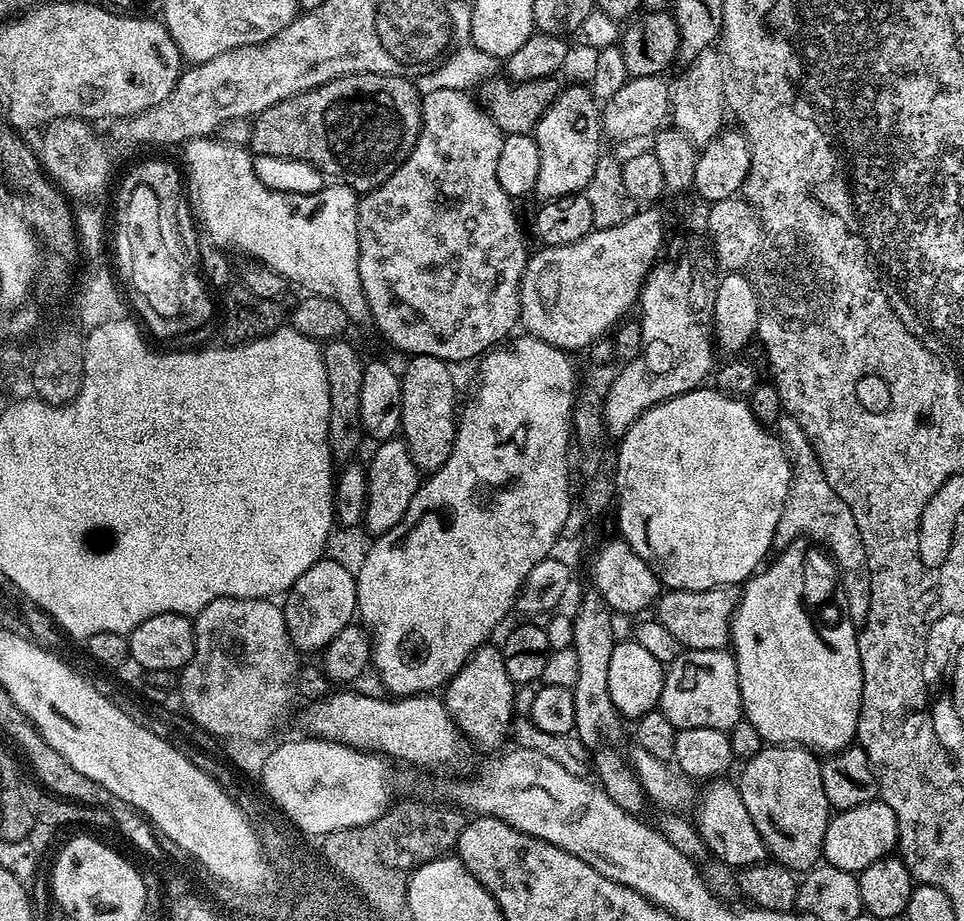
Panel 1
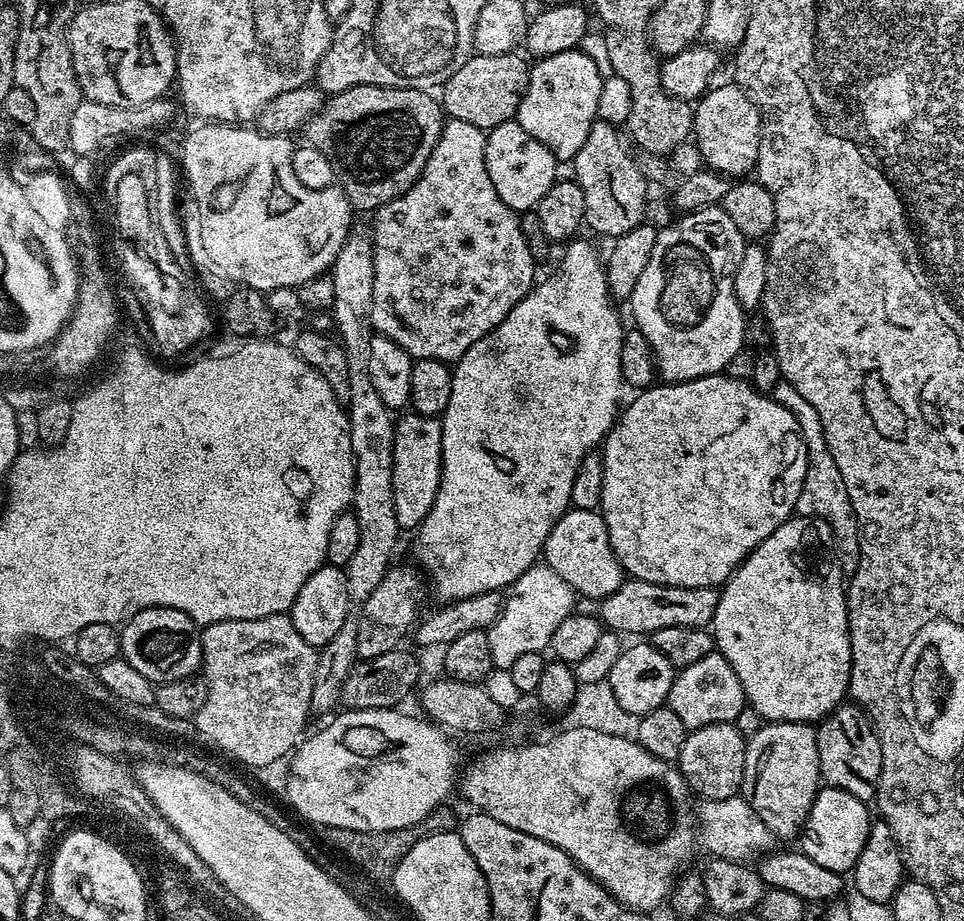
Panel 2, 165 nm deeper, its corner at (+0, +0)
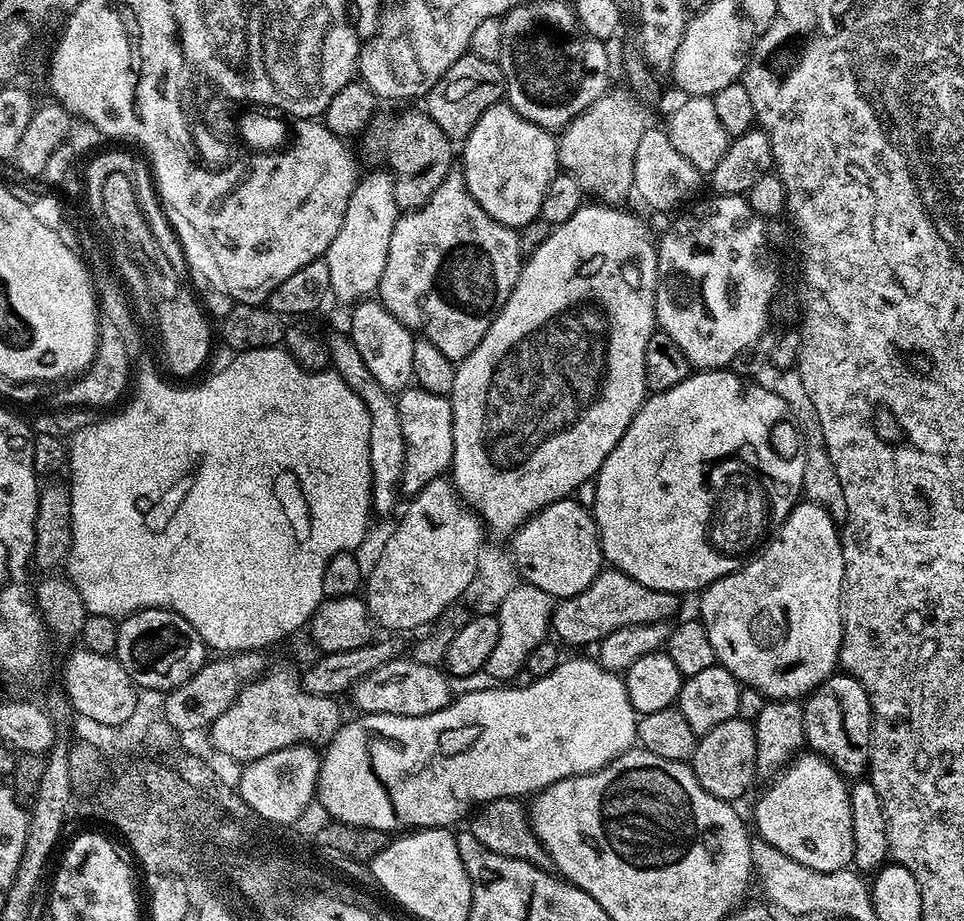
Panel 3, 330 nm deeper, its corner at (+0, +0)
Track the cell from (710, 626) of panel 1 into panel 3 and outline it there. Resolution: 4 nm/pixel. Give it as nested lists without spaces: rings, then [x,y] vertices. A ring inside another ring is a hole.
[[[608,566],[596,575],[594,582],[590,582],[586,590],[563,597],[553,607],[551,631],[555,639],[564,646],[583,646],[590,642],[600,642],[614,634],[614,630],[622,630],[626,626],[663,624],[671,621],[671,616],[680,608],[680,600],[681,597],[677,593],[642,586],[642,582],[630,578],[617,568]]]

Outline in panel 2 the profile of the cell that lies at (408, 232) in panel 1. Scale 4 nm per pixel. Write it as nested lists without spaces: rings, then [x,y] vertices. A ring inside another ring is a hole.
[[[445,119],[438,142],[426,162],[420,177],[410,186],[410,190],[403,192],[398,198],[386,202],[377,208],[371,217],[370,231],[372,234],[372,257],[374,258],[374,294],[372,295],[372,309],[370,310],[370,320],[372,327],[377,333],[386,338],[390,338],[406,354],[411,356],[413,361],[418,360],[443,360],[445,362],[455,362],[474,346],[486,334],[490,334],[522,302],[526,293],[531,292],[534,287],[536,276],[536,264],[532,261],[532,252],[528,249],[528,244],[524,241],[524,232],[520,229],[521,217],[513,212],[502,198],[498,198],[498,190],[494,190],[494,182],[490,182],[490,174],[486,170],[486,142],[488,141],[485,129],[478,126],[470,126],[470,122],[461,120]]]

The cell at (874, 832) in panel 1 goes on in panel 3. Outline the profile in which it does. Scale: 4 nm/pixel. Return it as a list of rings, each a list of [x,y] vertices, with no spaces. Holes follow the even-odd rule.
[[[801,754],[769,784],[772,785],[756,804],[759,839],[782,850],[794,862],[810,866],[810,870],[837,872],[849,867],[854,850],[854,826],[848,797],[850,788],[839,770],[822,756]]]

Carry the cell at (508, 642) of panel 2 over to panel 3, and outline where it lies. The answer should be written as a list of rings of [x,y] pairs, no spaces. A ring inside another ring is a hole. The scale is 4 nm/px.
[[[519,583],[507,594],[496,614],[499,618],[499,634],[497,645],[484,667],[488,676],[508,682],[523,671],[529,653],[549,635],[553,607],[554,598],[533,584]]]

